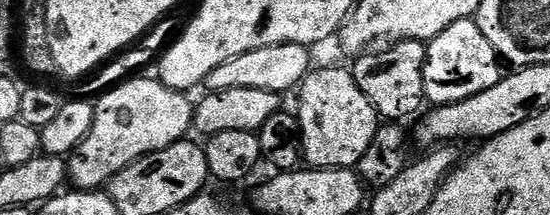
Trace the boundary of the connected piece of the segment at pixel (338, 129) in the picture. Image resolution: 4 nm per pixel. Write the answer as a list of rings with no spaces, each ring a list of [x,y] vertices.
[[[351,68],[314,70],[300,82],[300,134],[304,136],[303,160],[313,169],[350,169],[356,167],[374,139],[378,128],[376,109],[362,95]]]

